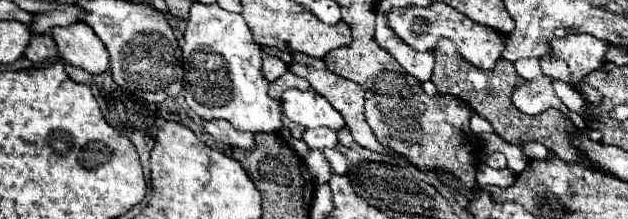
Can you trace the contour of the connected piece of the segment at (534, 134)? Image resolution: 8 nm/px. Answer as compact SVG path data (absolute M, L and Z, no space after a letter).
M450 40L438 42L438 46L434 48L434 58L436 58L436 66L434 66L434 72L430 78L434 82L434 86L442 94L454 94L454 96L462 98L474 112L478 112L482 118L486 118L492 124L494 132L498 136L502 136L506 142L516 144L516 146L526 146L528 142L536 140L536 142L544 144L550 152L558 154L558 158L562 158L564 162L580 162L580 166L586 166L590 170L598 170L598 168L590 166L590 162L586 162L586 158L580 156L582 150L578 150L572 144L572 136L576 134L576 126L566 118L566 114L562 114L556 108L550 108L538 116L526 116L514 106L512 92L518 84L526 84L526 80L516 74L516 68L512 62L500 58L500 62L492 70L476 68L458 54L456 46L452 46Z

